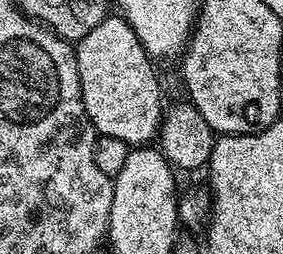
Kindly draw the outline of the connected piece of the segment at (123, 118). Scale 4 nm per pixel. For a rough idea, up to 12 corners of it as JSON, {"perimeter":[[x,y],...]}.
{"perimeter":[[125,18],[76,43],[95,131],[157,139],[155,63]]}

